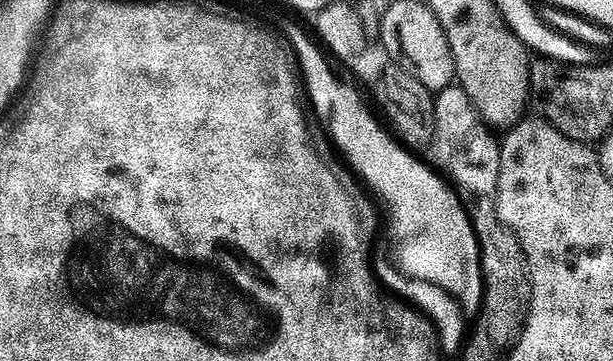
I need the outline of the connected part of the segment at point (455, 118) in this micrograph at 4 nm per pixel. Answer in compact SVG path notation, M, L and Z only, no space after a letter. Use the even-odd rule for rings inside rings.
M458 85L444 87L434 96L434 100L435 128L429 148L432 159L430 162L460 192L468 191L469 194L475 195L474 197L494 196L499 176L500 140L497 138L496 132L483 122L479 111L462 87Z

